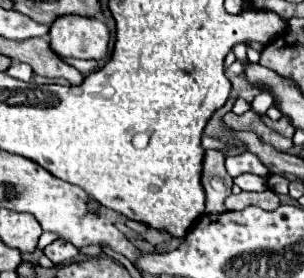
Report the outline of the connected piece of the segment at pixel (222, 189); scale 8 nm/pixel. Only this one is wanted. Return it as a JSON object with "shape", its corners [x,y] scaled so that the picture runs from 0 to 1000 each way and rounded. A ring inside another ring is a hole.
{"shape":[[[681,540],[681,554],[674,554],[668,633],[674,640],[720,640],[701,662],[668,662],[668,683],[674,683],[674,705],[681,705],[681,719],[674,719],[674,763],[734,763],[740,755],[734,727],[760,698],[766,640],[747,633],[747,619],[734,604],[734,576],[740,576],[740,561],[727,547],[714,547],[714,540]],[[707,561],[714,561],[714,590],[727,576],[727,612],[720,619],[707,619],[707,604],[694,597],[701,590],[694,568],[707,568]]]}

